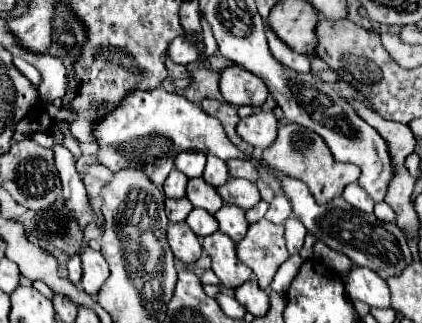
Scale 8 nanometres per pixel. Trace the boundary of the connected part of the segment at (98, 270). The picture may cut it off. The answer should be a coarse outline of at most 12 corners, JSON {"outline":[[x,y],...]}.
{"outline":[[82,250],[82,286],[96,298],[110,274],[102,254]]}

